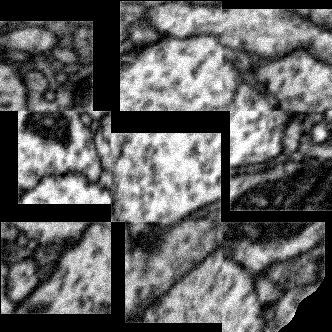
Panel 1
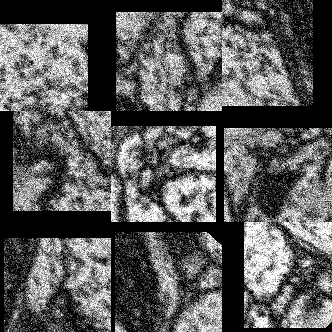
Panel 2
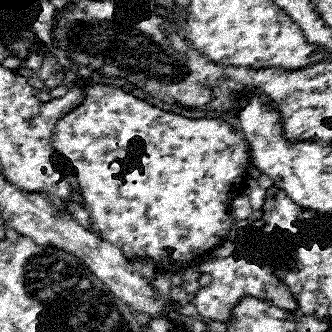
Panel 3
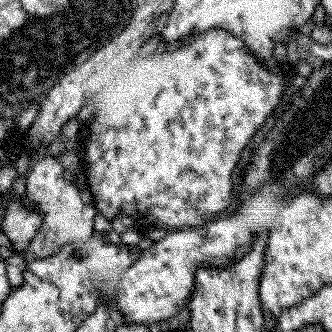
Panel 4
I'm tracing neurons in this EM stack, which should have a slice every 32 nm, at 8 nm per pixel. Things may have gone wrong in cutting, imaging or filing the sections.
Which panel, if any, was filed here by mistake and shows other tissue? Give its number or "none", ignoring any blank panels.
none

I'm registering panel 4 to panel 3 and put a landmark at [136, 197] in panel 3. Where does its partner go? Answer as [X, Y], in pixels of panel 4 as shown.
[153, 105]

